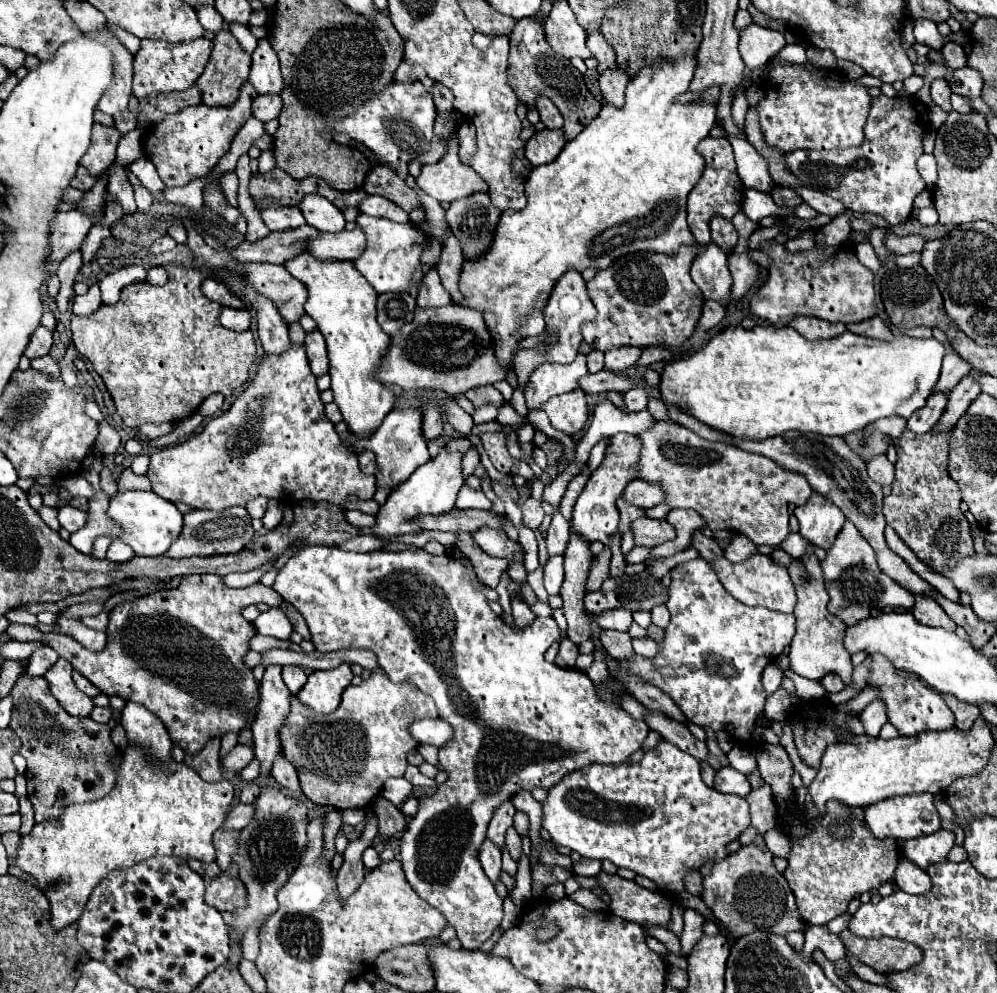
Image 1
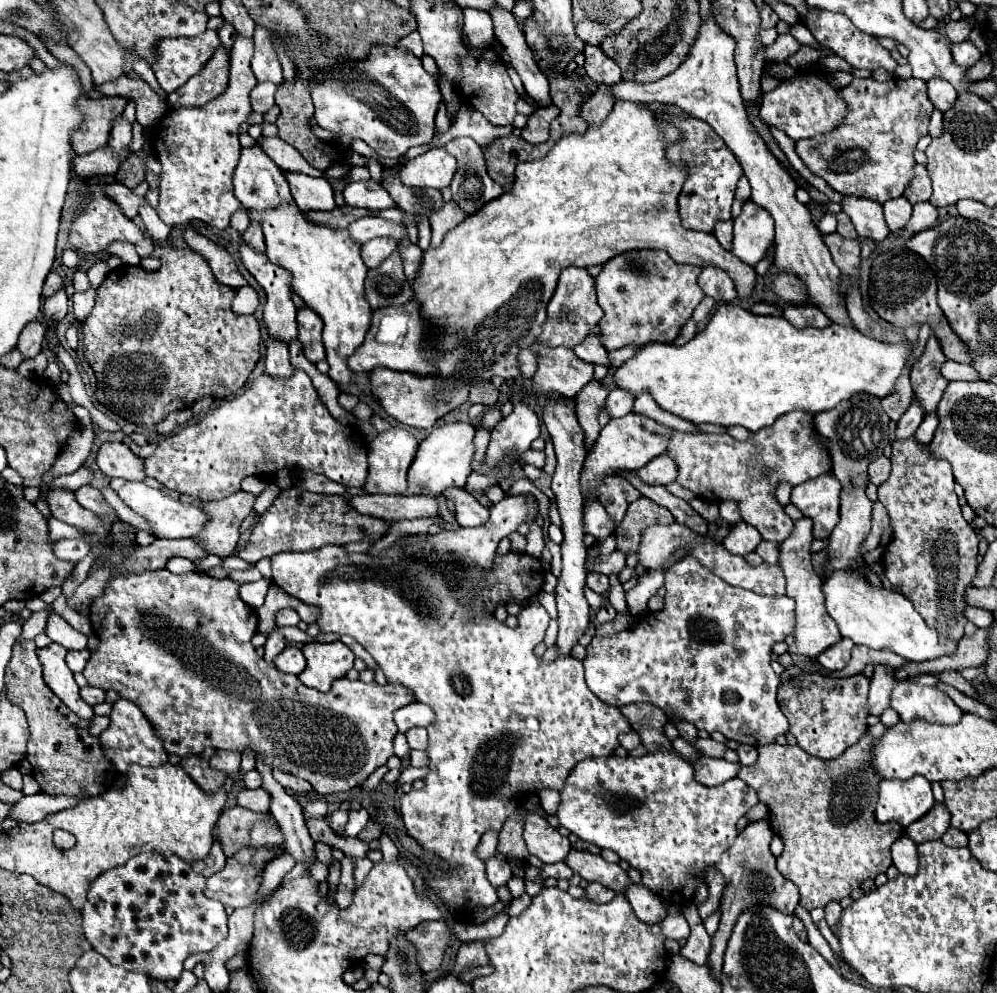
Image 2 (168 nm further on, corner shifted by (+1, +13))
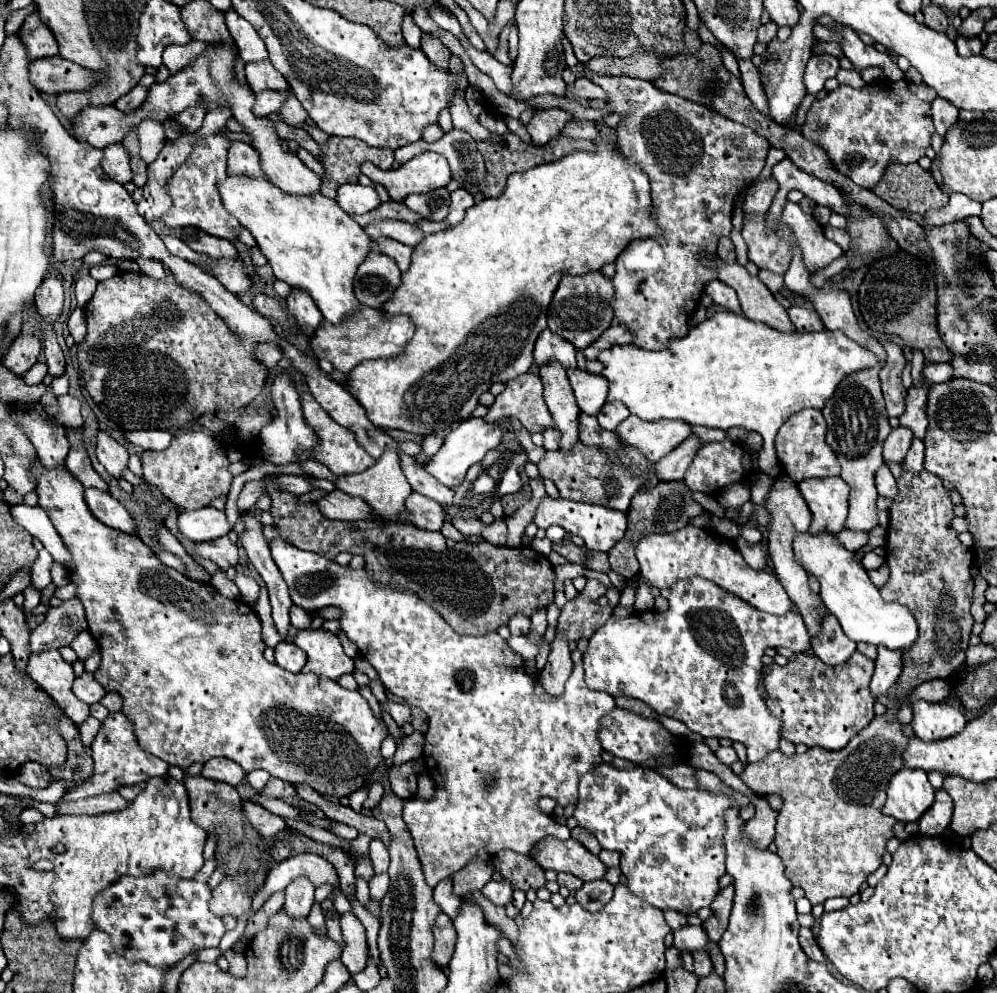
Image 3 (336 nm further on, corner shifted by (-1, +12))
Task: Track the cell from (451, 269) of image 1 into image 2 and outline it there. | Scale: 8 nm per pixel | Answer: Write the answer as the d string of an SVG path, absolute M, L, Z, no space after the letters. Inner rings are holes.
M449 201L445 203L437 213L433 213L429 217L429 223L431 223L431 231L433 231L433 237L431 237L431 245L433 247L439 247L445 239L445 235L455 229L455 225L459 225L463 221L463 213L459 213L459 207Z

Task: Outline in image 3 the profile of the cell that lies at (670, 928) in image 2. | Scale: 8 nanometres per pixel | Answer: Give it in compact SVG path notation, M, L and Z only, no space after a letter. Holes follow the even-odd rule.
M687 924L687 926L679 928L677 932L673 932L673 946L679 952L691 952L691 954L697 950L707 952L707 944L709 944L709 938L701 926Z

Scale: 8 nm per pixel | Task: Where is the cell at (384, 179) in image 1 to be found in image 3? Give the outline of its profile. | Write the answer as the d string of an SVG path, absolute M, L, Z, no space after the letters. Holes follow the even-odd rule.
M437 188L437 190L431 190L429 194L407 196L405 204L407 208L411 208L413 212L421 214L427 220L445 220L451 200L449 200L447 188Z

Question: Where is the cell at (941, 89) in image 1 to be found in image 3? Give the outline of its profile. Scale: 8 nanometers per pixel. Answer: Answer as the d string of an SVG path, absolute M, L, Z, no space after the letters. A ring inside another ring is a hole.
M935 98L931 104L931 118L935 124L935 132L945 138L945 132L957 122L959 110L953 110L953 106L945 102L945 98Z

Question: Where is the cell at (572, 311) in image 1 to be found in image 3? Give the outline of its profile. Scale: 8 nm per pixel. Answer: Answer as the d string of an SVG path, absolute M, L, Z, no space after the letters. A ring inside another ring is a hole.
M601 272L595 274L585 274L585 276L565 276L561 278L553 300L549 304L547 312L547 322L553 332L569 340L575 348L585 350L589 344L593 344L609 326L613 320L613 284L607 276Z

